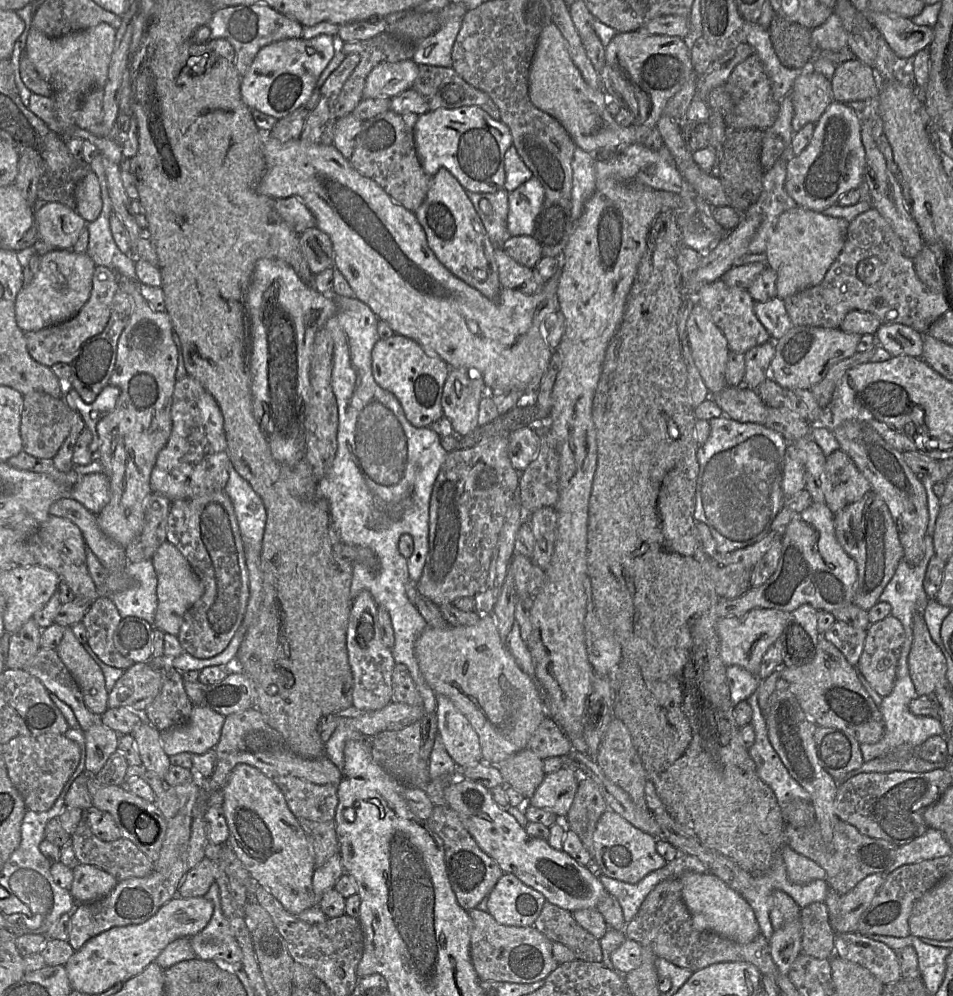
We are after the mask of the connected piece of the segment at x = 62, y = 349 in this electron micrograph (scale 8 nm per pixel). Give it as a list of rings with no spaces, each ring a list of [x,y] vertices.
[[[96,266],[90,297],[81,310],[71,319],[33,333],[25,333],[26,345],[31,357],[48,367],[63,362],[70,364],[89,338],[98,335],[106,327],[111,313],[112,301],[119,289],[119,275],[104,266]]]

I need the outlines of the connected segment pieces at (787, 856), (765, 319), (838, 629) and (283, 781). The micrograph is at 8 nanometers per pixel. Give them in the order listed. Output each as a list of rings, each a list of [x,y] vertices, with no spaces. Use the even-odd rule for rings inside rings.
[[[784,845],[781,849],[789,880],[796,884],[806,884],[814,880],[826,880],[826,872],[816,862]]]
[[[778,297],[767,302],[756,302],[754,312],[773,341],[783,338],[795,327],[787,313],[784,301]]]
[[[835,621],[822,637],[835,645],[854,667],[857,666],[864,648],[867,629],[855,628],[841,621]]]
[[[256,707],[225,717],[215,750],[215,769],[208,779],[200,780],[204,783],[206,802],[212,792],[222,790],[238,764],[247,764],[261,771],[280,788],[289,809],[298,820],[334,821],[341,771],[326,756],[305,758],[294,753],[281,733],[268,724]]]

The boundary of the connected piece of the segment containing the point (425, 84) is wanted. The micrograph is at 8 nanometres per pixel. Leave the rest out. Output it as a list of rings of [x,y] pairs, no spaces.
[[[418,65],[412,88],[428,104],[429,110],[478,106],[491,118],[500,121],[500,112],[490,96],[460,77],[452,67]]]

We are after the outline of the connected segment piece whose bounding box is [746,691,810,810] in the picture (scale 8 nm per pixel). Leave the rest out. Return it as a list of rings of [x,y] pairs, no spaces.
[[[754,691],[746,701],[752,709],[750,724],[755,734],[754,743],[747,749],[758,776],[773,791],[781,810],[793,799],[810,802],[809,794],[789,775],[768,739],[758,693]]]

